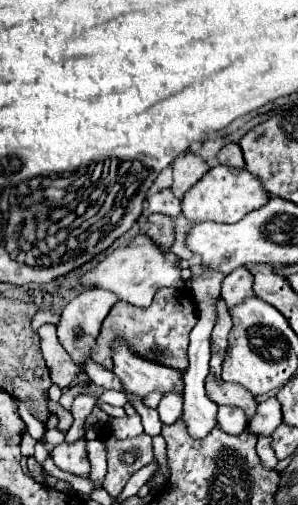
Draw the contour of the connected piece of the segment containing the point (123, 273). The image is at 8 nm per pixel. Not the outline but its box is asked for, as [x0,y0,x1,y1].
[81,234,181,306]

